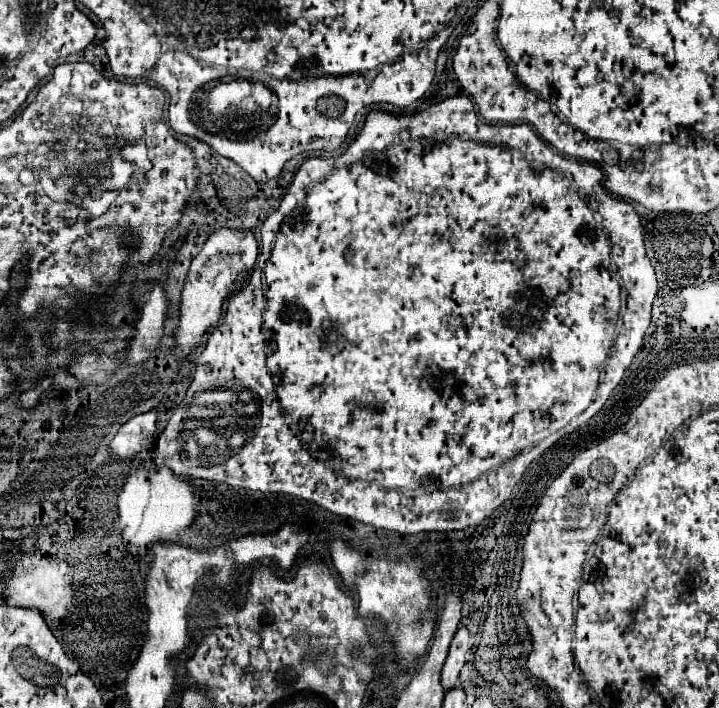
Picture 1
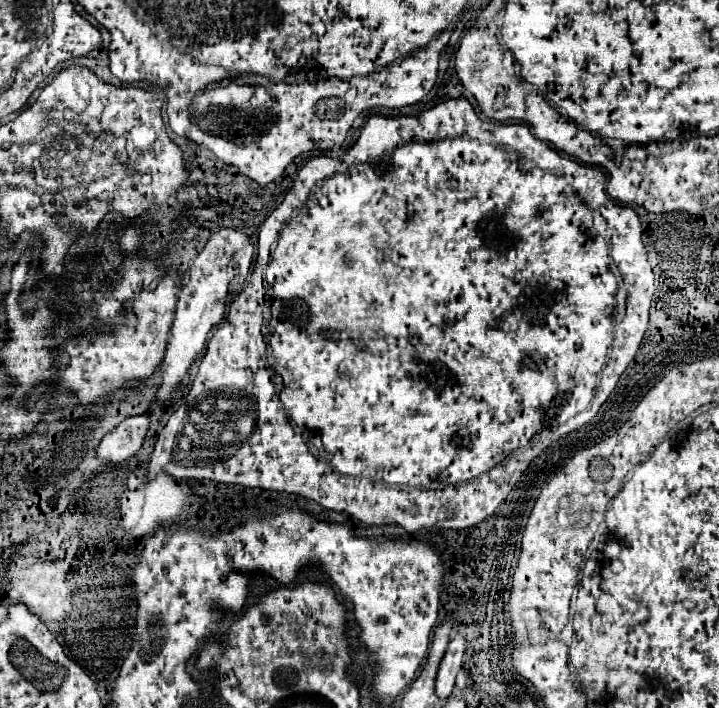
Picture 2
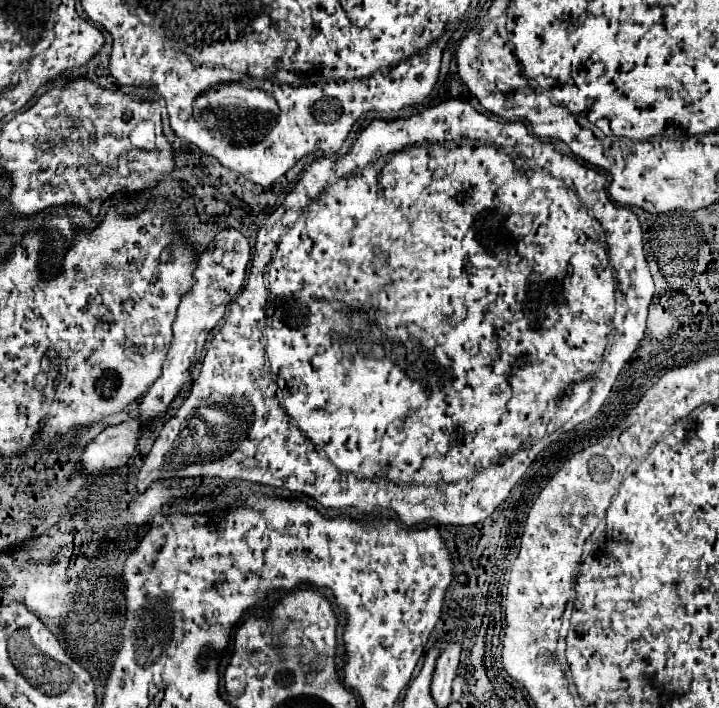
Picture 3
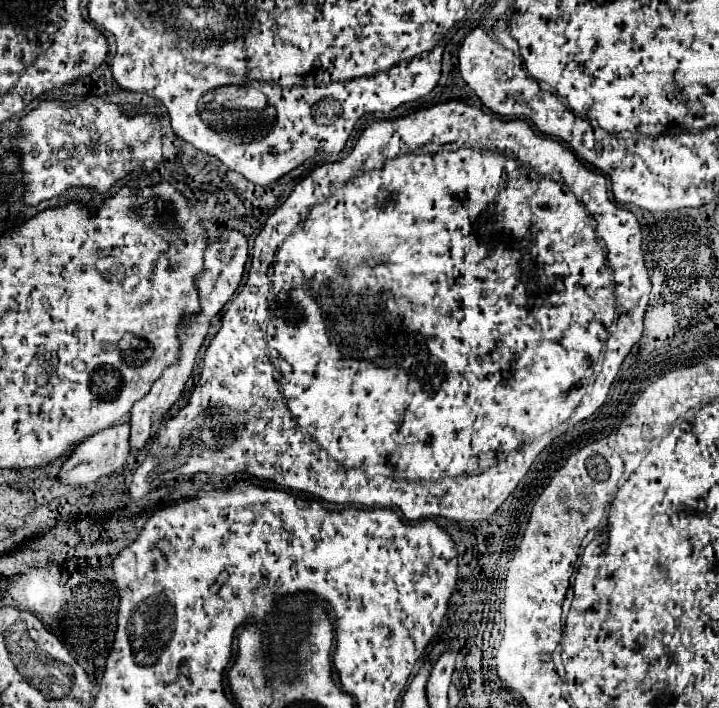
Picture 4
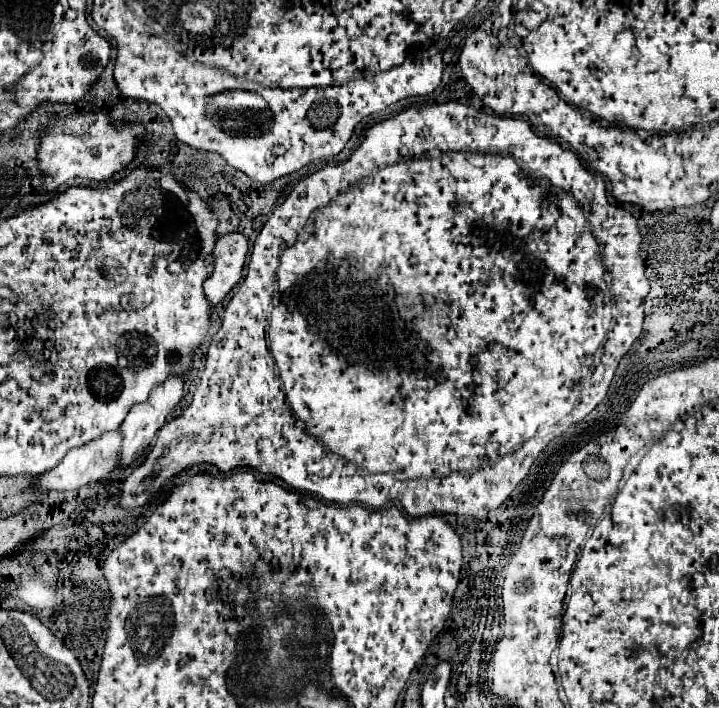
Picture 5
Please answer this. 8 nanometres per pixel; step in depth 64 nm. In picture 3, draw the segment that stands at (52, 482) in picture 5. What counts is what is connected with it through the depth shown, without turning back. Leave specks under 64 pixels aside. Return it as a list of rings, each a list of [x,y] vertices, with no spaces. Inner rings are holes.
[[[128,418],[122,424],[106,428],[84,450],[82,456],[84,468],[88,472],[96,472],[124,466],[136,452],[140,432],[142,432],[140,418]]]

